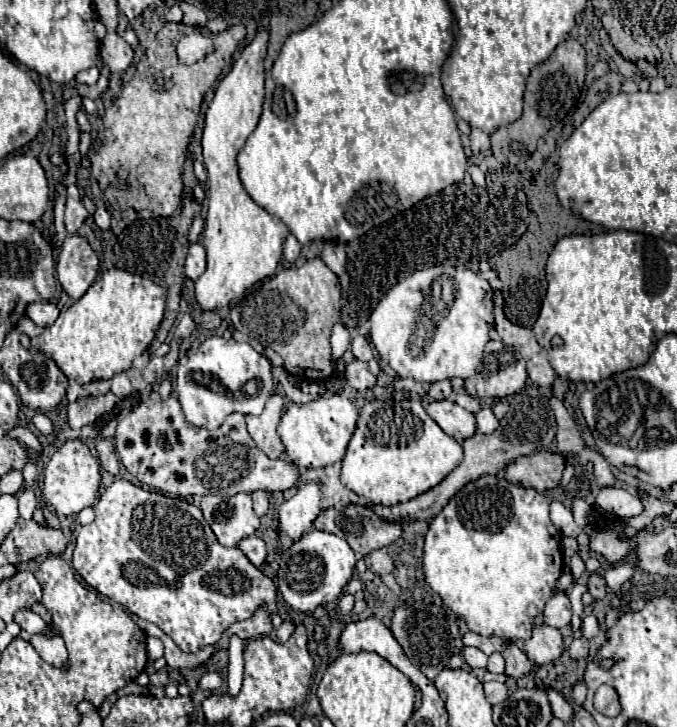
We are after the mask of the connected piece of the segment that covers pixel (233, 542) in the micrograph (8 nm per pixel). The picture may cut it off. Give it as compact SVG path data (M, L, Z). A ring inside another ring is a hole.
M244 492L236 496L212 496L212 494L204 496L200 508L222 546L238 546L240 540L252 536L260 526L260 518L252 510L252 498L250 494L244 494Z

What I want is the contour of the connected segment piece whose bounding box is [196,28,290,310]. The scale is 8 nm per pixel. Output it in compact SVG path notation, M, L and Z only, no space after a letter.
M258 30L256 38L242 50L240 58L232 66L230 74L220 80L216 96L206 110L202 150L204 166L208 172L208 214L204 226L204 246L208 246L206 272L196 280L196 302L202 310L224 308L232 300L244 296L244 292L276 272L282 258L282 244L290 234L286 224L258 206L244 190L236 156L246 144L246 138L258 124L264 102L264 56L266 56L268 32Z

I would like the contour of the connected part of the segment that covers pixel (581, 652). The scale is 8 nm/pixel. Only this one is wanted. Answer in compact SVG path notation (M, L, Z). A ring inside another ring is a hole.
M574 638L570 648L568 648L568 654L572 656L572 660L580 660L580 658L586 658L590 654L590 640L588 638Z

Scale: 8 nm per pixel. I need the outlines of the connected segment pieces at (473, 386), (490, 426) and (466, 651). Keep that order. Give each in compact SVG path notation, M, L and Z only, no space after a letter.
M490 342L482 358L482 370L468 378L464 388L478 398L504 398L520 392L526 378L524 358L512 346Z
M484 406L474 416L476 416L476 432L480 432L480 434L492 434L498 428L498 420L496 420L496 416L492 414L492 410L488 406Z
M462 648L462 658L470 668L486 668L488 656L478 648Z

